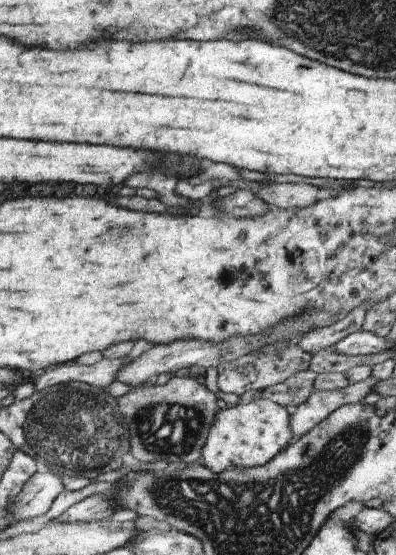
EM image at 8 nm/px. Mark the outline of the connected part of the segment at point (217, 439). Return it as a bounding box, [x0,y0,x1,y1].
[203,398,290,474]

